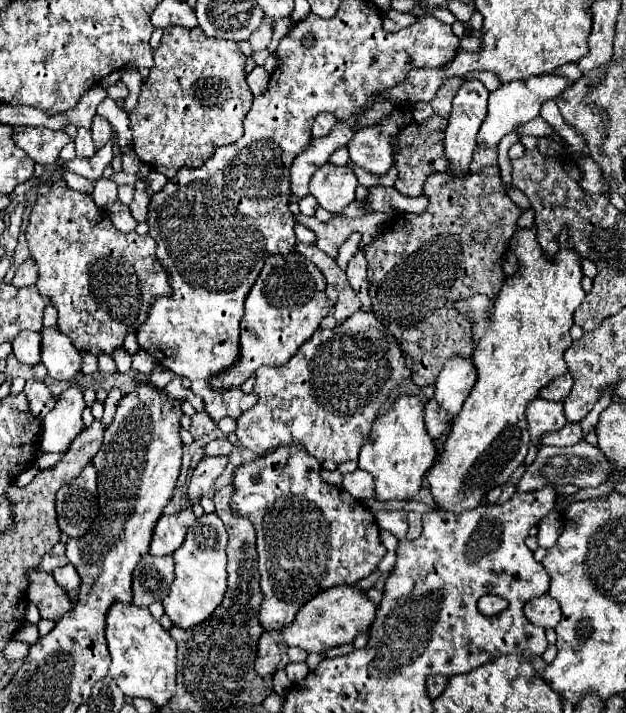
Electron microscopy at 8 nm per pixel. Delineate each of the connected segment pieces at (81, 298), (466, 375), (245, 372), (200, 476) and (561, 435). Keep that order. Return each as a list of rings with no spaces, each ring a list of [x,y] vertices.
[[[61,180],[41,196],[29,216],[25,230],[31,258],[39,266],[37,290],[51,298],[59,310],[57,328],[83,350],[107,352],[123,344],[123,338],[147,318],[147,310],[157,296],[169,296],[169,282],[155,256],[155,240],[145,234],[119,232],[101,206],[85,192],[67,188]]]
[[[451,358],[445,362],[437,382],[435,382],[435,400],[447,412],[449,426],[453,418],[459,414],[465,398],[469,396],[471,388],[475,386],[477,374],[475,366],[469,358]]]
[[[297,252],[273,254],[267,258],[259,278],[245,300],[245,316],[241,320],[239,358],[229,370],[209,378],[215,390],[241,386],[259,366],[283,366],[299,350],[299,346],[319,328],[321,318],[331,310],[325,296],[325,278],[319,268]]]
[[[227,456],[203,458],[191,474],[191,482],[187,488],[187,502],[189,504],[199,502],[201,496],[205,496],[207,490],[213,486],[215,478],[225,470],[225,466],[227,466]]]
[[[567,422],[561,430],[543,434],[539,444],[541,444],[541,446],[575,446],[577,442],[581,442],[581,438],[583,438],[581,426]]]

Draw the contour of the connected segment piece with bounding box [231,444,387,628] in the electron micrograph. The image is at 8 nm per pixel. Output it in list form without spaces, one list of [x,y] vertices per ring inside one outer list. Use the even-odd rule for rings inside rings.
[[[299,444],[281,446],[265,456],[259,456],[251,462],[241,464],[233,472],[233,496],[231,510],[237,516],[253,522],[257,532],[257,554],[259,554],[259,572],[261,572],[261,590],[263,602],[259,620],[265,628],[281,628],[289,624],[297,610],[311,600],[315,594],[341,586],[355,584],[361,578],[367,578],[377,570],[379,562],[387,554],[385,546],[379,542],[379,526],[373,514],[363,508],[359,500],[353,500],[351,494],[345,494],[343,488],[327,484],[319,476],[319,462]],[[253,476],[259,476],[259,482],[253,482]],[[273,570],[277,570],[277,588],[273,584]]]

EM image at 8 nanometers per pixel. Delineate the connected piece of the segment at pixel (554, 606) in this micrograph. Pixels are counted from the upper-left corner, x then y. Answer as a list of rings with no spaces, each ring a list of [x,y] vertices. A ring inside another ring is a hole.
[[[549,594],[529,600],[523,610],[525,610],[525,616],[529,618],[529,622],[533,622],[535,626],[541,626],[541,628],[555,628],[561,620],[559,602],[549,598]]]

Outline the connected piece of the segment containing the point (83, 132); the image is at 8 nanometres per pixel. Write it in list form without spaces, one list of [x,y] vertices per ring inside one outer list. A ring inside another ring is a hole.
[[[79,128],[77,130],[75,150],[77,150],[77,158],[93,158],[97,154],[97,148],[93,146],[93,138],[91,138],[89,128]]]

